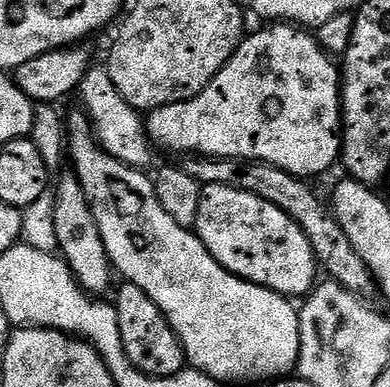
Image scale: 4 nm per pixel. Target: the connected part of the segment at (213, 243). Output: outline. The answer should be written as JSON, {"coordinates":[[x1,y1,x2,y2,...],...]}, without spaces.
{"coordinates":[[204,184,193,231,215,261,242,280,288,298,306,297,316,287,317,261,309,238,305,238,305,230,285,210,257,198,257,194]]}

